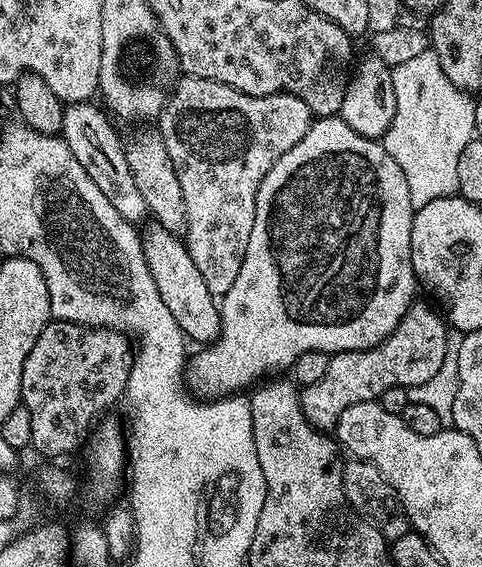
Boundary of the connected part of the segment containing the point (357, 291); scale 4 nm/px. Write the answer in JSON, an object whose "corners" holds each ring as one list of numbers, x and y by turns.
{"corners":[[342,115,316,119,305,134,305,138,301,138,301,142,297,142,297,146,293,146,289,154,281,154,281,158,273,162,269,174,265,174,265,178,259,184,255,199,253,234,249,234,249,250,245,250,245,262,241,262,241,274,237,274,233,286,229,286,229,294,221,297,219,309,221,330,215,343,200,347,199,353,196,356,194,353,188,359,185,369,188,387,201,398,239,394,258,385,264,378,286,373,292,362,309,350,321,350,332,354,360,352,377,346,382,340,389,338,389,334,397,330,401,318,407,312,407,307,416,299,417,281,411,265,411,223,414,217,415,209,409,202,409,185,405,183,405,174,401,174,401,166,393,162,393,158,385,151,380,141,370,140,357,134,353,126,343,121]]}

